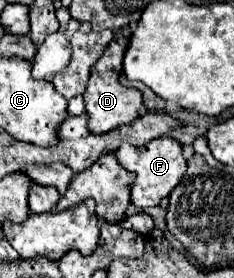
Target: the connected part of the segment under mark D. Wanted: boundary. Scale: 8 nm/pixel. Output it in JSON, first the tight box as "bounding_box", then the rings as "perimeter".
{"bounding_box":[84,27,142,133],"perimeter":[[[130,27],[118,29],[114,33],[110,45],[106,47],[104,55],[92,67],[92,75],[90,75],[86,93],[84,93],[84,103],[86,103],[86,113],[88,113],[88,129],[92,133],[106,133],[106,131],[112,131],[114,127],[132,123],[140,115],[140,111],[142,111],[142,93],[138,89],[124,87],[120,83],[122,59],[124,59],[130,35],[132,35]]]}

